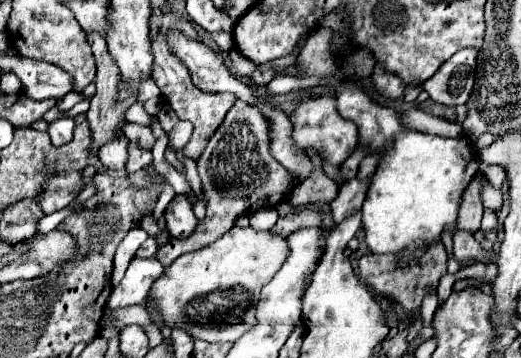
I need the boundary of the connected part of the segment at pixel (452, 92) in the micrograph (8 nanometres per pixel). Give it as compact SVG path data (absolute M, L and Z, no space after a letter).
M462 49L458 53L454 53L436 73L434 77L430 77L422 87L430 93L430 99L442 105L464 105L468 101L468 95L472 91L474 85L474 75L476 75L476 57L478 57L478 49Z

